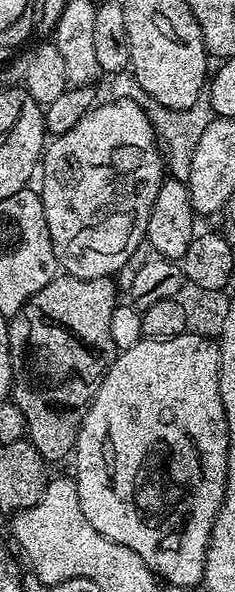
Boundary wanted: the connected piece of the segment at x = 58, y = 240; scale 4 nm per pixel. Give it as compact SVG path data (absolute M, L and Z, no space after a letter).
M109 99L109 104L97 103L95 107L89 109L72 130L55 137L47 145L46 151L42 157L42 171L38 176L38 191L40 201L46 210L46 226L50 230L50 238L54 246L57 265L67 275L77 276L78 278L102 278L103 276L112 278L117 274L116 271L139 250L140 244L145 243L148 234L148 223L150 222L150 210L154 206L154 198L158 198L158 190L162 182L166 179L166 160L162 155L161 145L158 143L158 137L155 129L152 128L151 120L145 114L142 106L136 105L134 101Z

